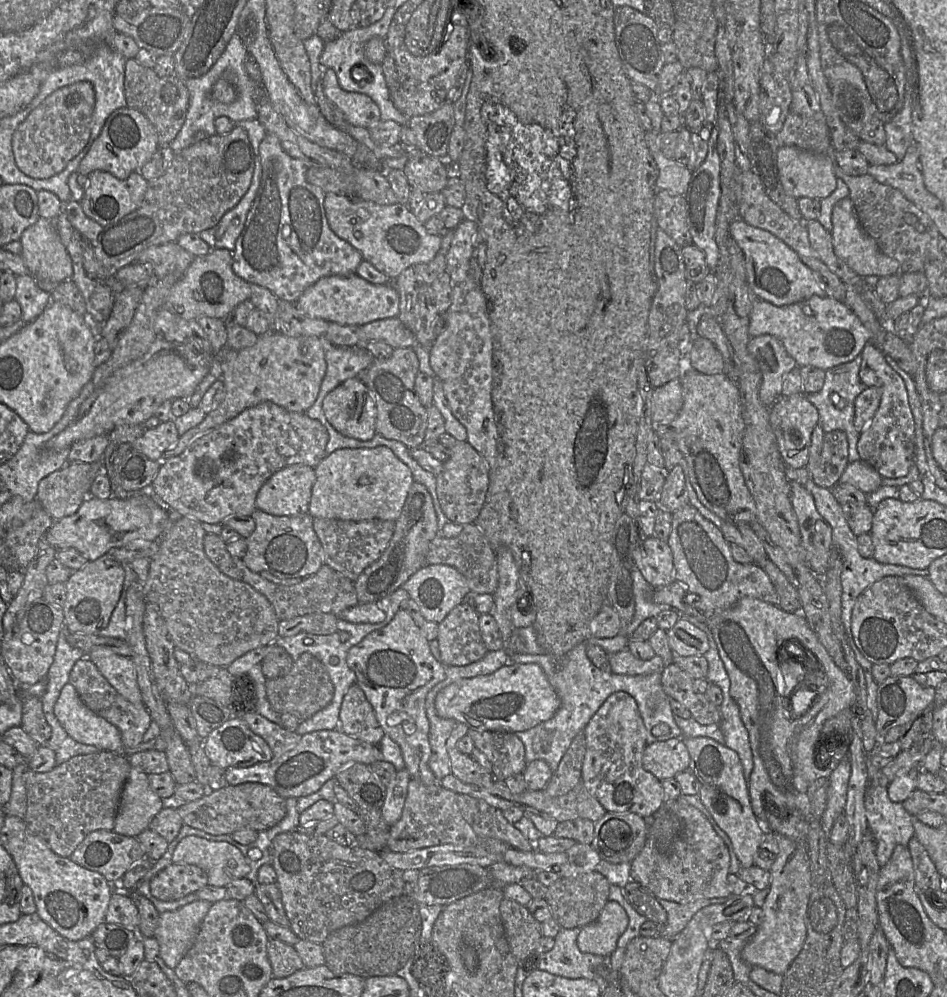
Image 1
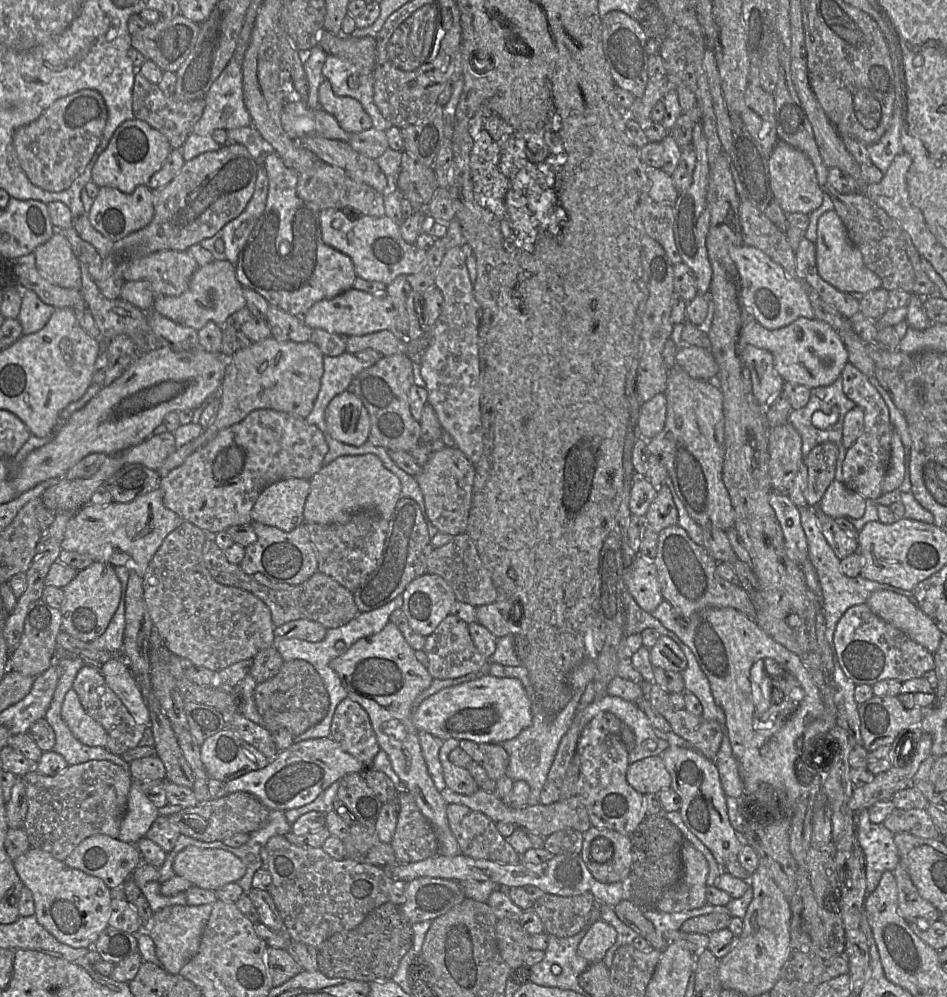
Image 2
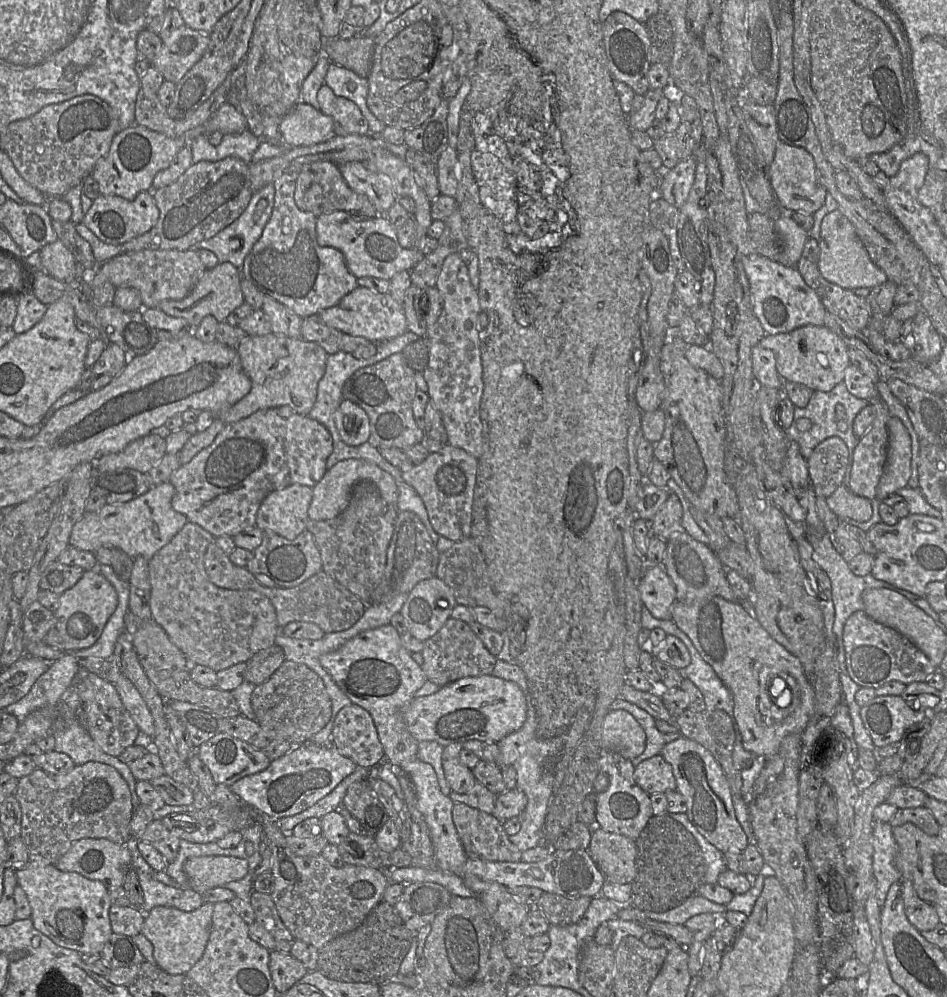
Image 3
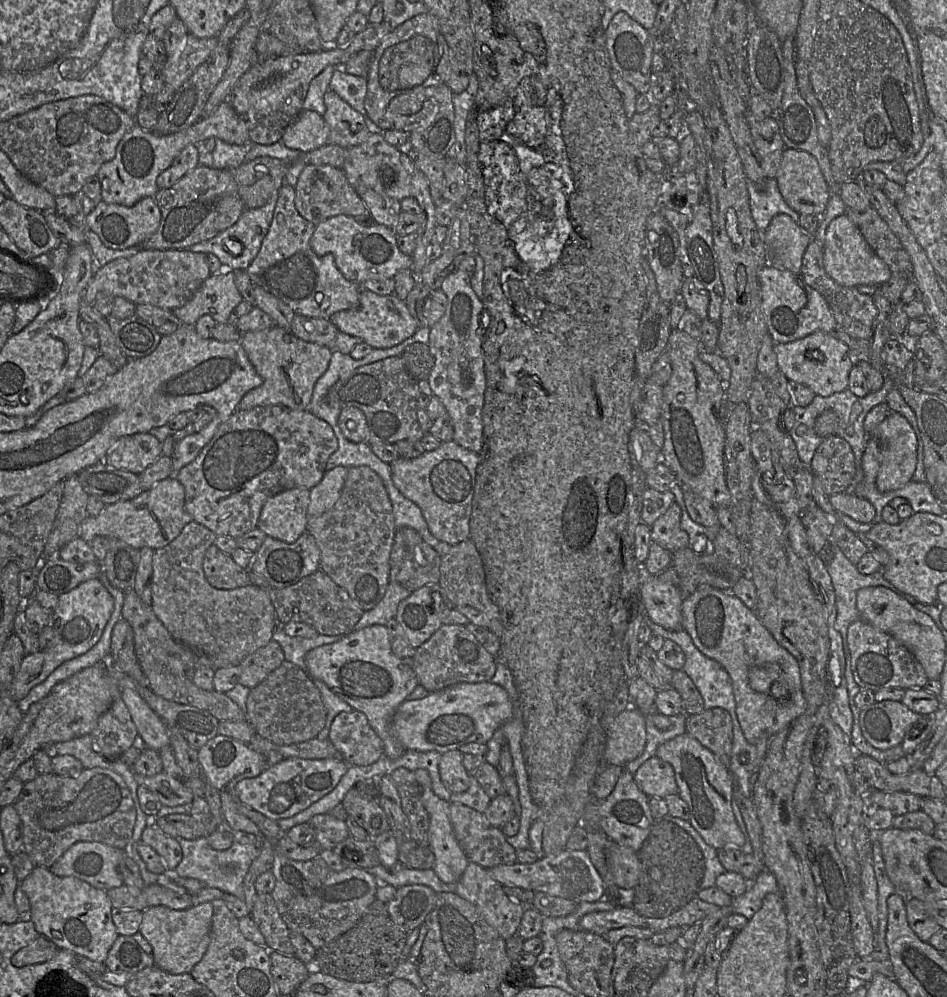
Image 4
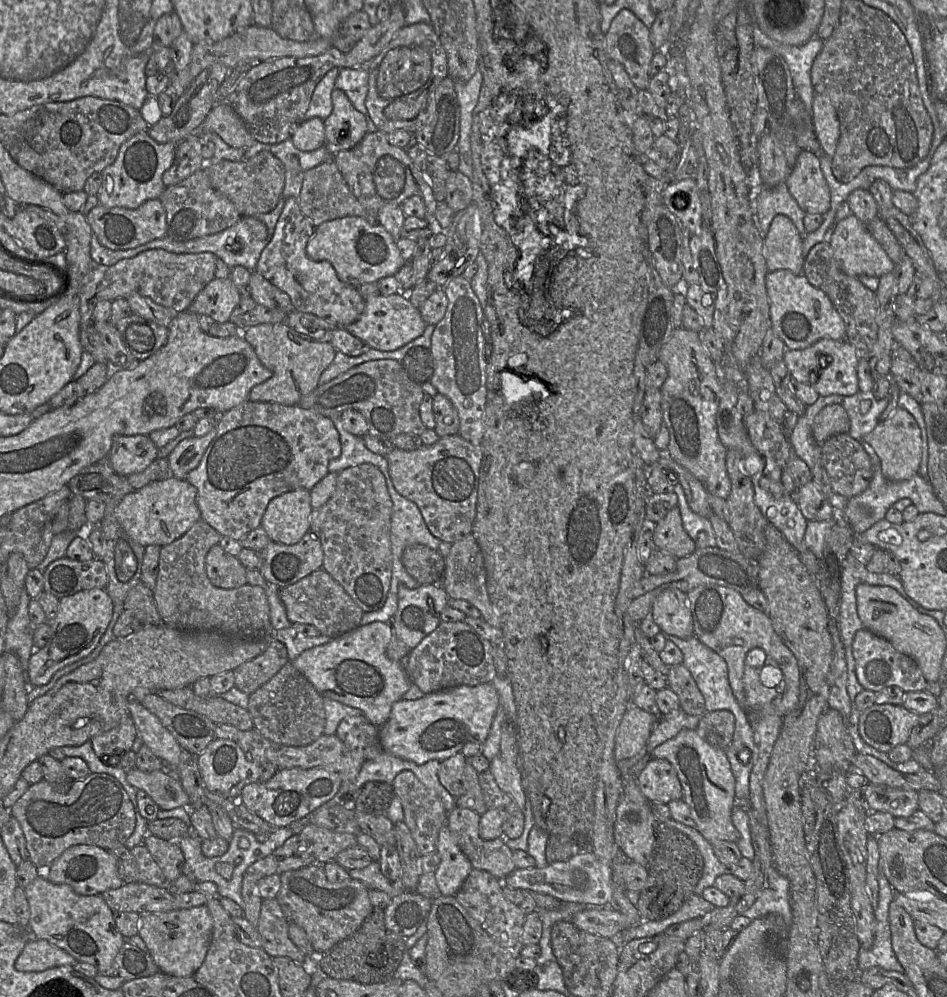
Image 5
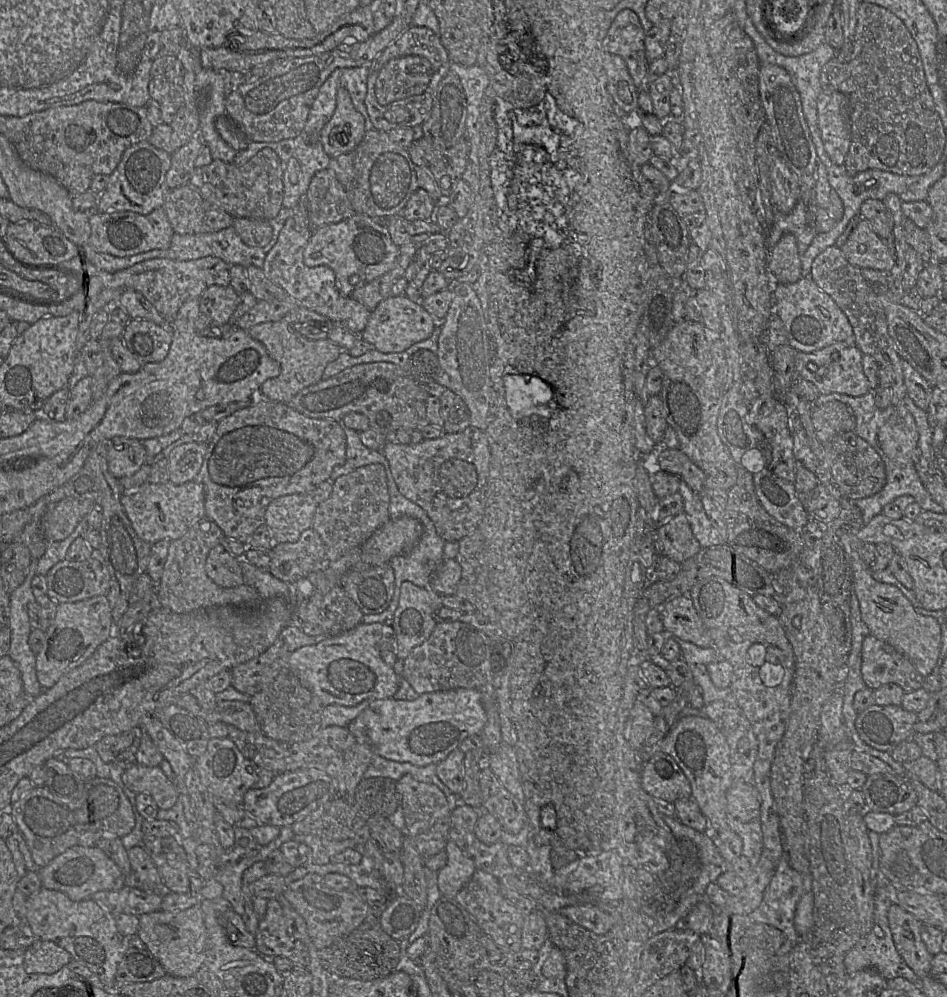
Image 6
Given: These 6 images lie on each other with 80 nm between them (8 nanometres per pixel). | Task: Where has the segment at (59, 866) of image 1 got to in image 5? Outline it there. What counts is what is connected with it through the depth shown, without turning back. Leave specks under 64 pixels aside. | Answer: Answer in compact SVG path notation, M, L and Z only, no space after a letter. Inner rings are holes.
M43 874L25 888L30 908L29 931L37 939L45 939L51 944L69 953L80 962L86 962L97 968L100 975L112 974L112 965L126 938L117 929L113 911L102 895L80 895L69 885L50 882Z

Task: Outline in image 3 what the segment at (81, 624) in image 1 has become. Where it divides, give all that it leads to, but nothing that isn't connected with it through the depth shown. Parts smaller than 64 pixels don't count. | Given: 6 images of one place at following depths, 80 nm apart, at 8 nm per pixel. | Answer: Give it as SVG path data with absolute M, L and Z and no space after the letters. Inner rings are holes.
M97 568L85 570L81 579L60 595L59 607L55 611L56 628L68 643L68 652L95 644L117 606L118 594L114 586Z

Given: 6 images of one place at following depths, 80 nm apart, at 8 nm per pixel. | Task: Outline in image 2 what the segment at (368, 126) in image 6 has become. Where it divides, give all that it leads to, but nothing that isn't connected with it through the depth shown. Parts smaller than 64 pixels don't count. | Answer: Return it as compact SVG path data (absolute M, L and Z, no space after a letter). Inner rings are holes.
M327 55L322 73L337 96L352 97L362 104L372 120L372 127L386 131L393 126L374 103L373 74L360 75L354 64L334 55Z

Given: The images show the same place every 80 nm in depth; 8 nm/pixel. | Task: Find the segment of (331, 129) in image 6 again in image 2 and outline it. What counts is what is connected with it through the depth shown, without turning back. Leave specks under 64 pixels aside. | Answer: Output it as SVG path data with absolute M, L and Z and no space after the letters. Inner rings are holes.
M328 79L322 81L318 92L320 108L333 115L346 132L359 133L373 126L362 104L352 97L337 96Z

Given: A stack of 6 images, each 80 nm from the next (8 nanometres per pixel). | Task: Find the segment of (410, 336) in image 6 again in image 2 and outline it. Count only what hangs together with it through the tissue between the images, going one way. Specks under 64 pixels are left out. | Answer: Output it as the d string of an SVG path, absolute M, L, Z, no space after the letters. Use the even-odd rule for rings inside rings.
M353 287L334 298L316 302L301 318L311 329L324 329L342 336L362 336L382 330L395 331L396 310L387 294L370 294Z

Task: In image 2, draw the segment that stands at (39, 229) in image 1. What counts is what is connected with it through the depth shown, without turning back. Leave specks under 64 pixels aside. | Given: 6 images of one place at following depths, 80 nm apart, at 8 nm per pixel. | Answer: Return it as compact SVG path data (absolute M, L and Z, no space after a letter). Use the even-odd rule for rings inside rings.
M55 229L53 236L35 248L37 270L62 288L81 288L80 263L65 236Z

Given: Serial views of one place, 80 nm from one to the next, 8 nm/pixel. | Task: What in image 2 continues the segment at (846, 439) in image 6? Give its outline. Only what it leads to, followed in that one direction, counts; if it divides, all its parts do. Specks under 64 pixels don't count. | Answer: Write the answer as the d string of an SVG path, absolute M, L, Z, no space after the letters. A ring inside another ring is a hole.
M823 442L815 446L804 457L808 471L808 484L804 492L809 507L820 504L830 484L835 480L838 447L832 442Z

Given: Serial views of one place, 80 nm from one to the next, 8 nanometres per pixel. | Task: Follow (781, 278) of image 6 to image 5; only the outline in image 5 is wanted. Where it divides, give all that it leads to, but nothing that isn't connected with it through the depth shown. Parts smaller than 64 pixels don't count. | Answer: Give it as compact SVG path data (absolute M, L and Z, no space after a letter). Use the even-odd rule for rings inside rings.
M775 216L764 237L768 270L789 270L798 275L803 273L803 240L804 237L789 217Z

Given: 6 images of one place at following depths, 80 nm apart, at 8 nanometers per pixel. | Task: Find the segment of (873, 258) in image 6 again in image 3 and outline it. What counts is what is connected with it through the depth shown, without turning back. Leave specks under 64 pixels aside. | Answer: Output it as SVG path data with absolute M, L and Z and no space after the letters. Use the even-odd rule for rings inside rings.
M838 209L823 218L818 242L819 270L827 281L844 289L854 290L862 287L874 288L888 280L885 272L871 261L853 224Z

